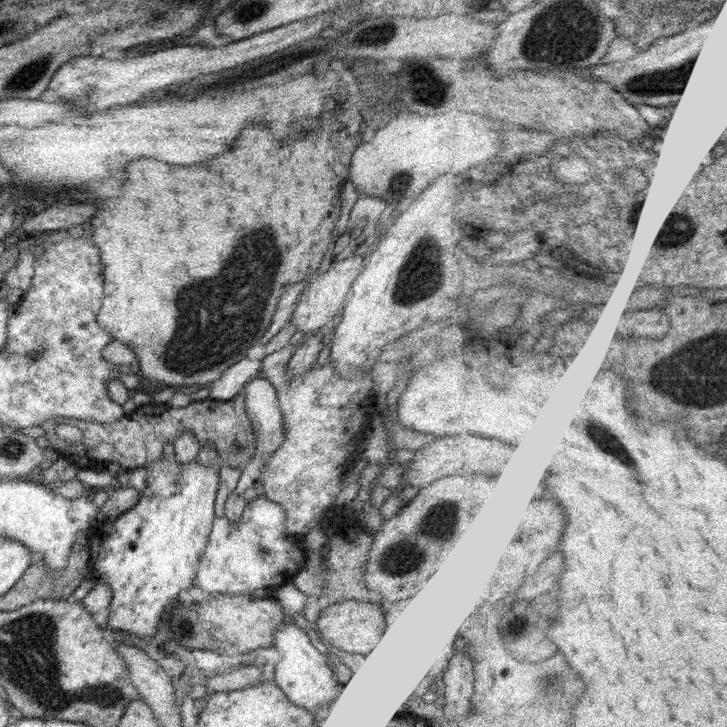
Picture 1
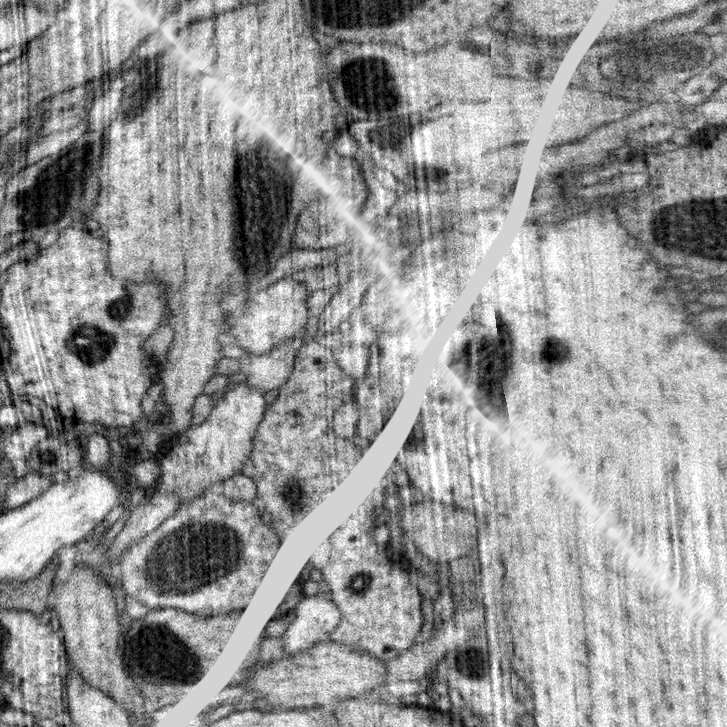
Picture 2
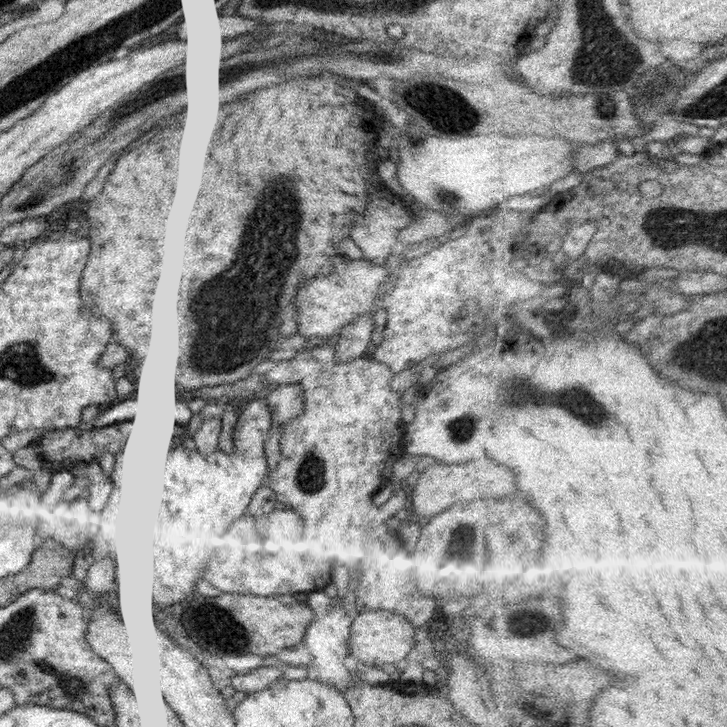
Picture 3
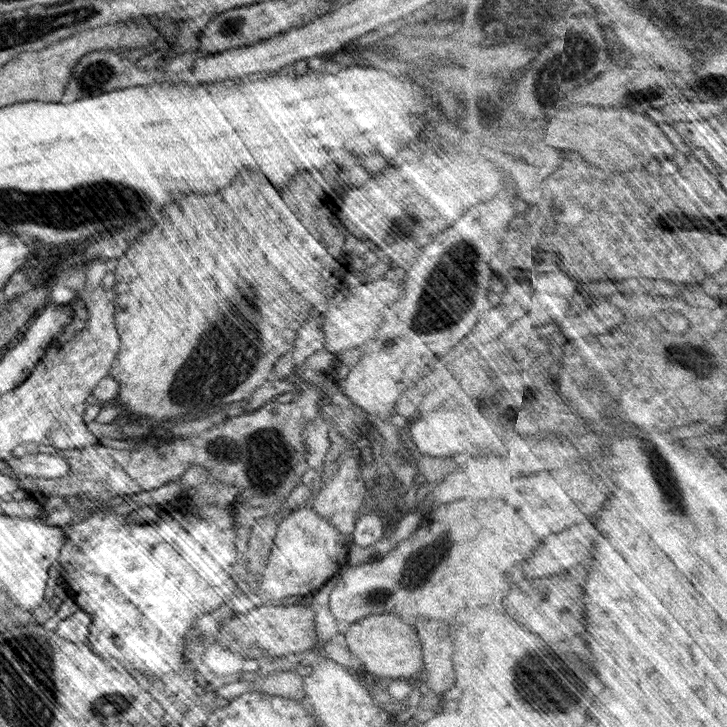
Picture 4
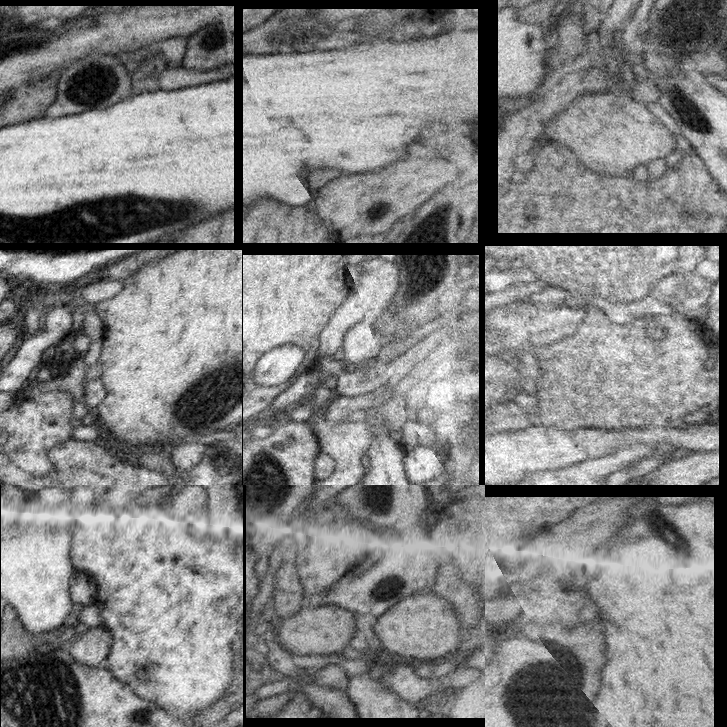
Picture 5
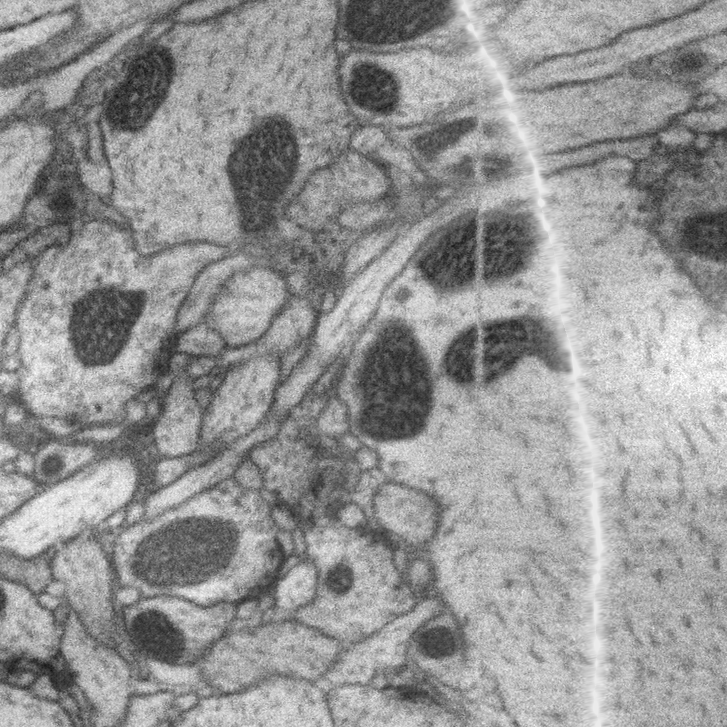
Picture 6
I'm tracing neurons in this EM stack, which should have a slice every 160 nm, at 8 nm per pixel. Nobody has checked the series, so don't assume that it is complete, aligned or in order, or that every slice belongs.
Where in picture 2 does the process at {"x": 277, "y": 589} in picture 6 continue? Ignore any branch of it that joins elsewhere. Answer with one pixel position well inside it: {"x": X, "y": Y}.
{"x": 317, "y": 617}

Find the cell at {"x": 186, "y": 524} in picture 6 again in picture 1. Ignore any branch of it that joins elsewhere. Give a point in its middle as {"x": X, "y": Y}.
{"x": 259, "y": 550}

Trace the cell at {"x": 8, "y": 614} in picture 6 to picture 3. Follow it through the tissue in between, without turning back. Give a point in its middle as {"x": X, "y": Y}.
{"x": 36, "y": 647}

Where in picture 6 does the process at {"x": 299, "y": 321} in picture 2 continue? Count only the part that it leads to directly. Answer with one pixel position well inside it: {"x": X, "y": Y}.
{"x": 248, "y": 301}

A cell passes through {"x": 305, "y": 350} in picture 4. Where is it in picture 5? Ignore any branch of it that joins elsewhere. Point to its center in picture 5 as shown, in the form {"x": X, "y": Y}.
{"x": 355, "y": 308}

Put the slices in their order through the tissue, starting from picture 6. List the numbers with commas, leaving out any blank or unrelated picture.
6, 2, 3, 1, 4, 5

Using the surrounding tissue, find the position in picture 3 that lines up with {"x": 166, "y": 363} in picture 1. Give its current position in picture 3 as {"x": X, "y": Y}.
{"x": 182, "y": 375}

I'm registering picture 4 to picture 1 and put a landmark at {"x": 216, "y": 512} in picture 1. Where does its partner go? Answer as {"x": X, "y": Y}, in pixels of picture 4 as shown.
{"x": 238, "y": 522}

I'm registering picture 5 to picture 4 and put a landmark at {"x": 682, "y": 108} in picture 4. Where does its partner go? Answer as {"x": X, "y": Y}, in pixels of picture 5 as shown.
{"x": 674, "y": 87}

